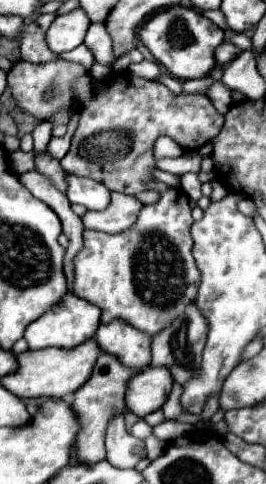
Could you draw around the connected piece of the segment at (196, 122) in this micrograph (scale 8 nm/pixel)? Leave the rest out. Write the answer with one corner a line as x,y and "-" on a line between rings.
113,70
99,82
93,96
81,102
79,124
71,138
71,150
63,158
61,166
65,172
93,178
113,192
135,196
149,190
149,182
155,182
155,138
171,136
183,150
199,150
221,132
221,126
223,116
215,110
207,96
175,96
159,80
139,78
129,70

